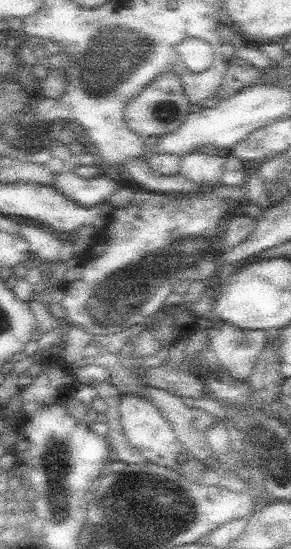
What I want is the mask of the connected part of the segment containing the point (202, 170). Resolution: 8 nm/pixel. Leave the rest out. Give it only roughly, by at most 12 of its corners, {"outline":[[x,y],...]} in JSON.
{"outline":[[226,152],[182,156],[179,173],[203,188],[218,187]]}

